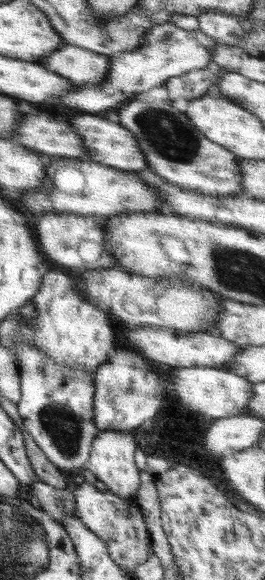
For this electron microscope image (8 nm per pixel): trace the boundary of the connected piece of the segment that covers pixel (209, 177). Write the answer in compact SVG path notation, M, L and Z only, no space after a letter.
M126 101L116 109L120 125L135 135L149 169L177 187L210 196L242 193L241 162L227 148L205 138L193 125L184 109L168 102Z

